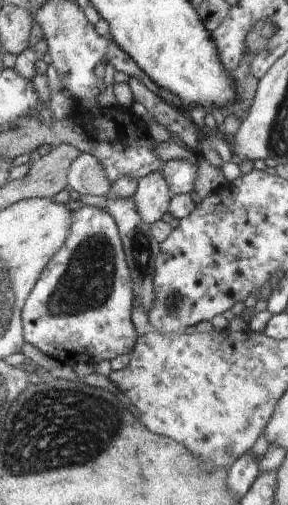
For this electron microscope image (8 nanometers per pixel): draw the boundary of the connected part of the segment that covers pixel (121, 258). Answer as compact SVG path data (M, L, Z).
M80 207L80 209L73 211L72 215L70 215L70 229L68 229L68 237L66 237L64 245L62 245L54 254L54 257L46 263L46 267L44 267L38 281L34 284L28 299L24 302L24 307L21 311L22 339L24 339L24 343L34 345L34 347L40 349L42 353L57 361L86 361L86 363L93 364L100 363L104 360L111 362L115 357L130 354L136 343L138 335L136 335L136 329L134 329L134 323L132 323L133 299L130 271L128 271L120 233L118 233L118 227L114 218L111 215L108 215L108 211L98 209L98 207Z

